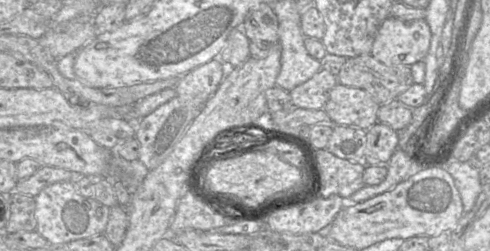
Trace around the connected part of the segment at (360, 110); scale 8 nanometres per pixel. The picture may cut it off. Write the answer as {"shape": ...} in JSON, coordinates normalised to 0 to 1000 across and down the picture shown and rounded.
{"shape":[[[690,331],[676,355],[659,438],[686,498],[751,518],[769,486],[773,426],[745,359]]]}

